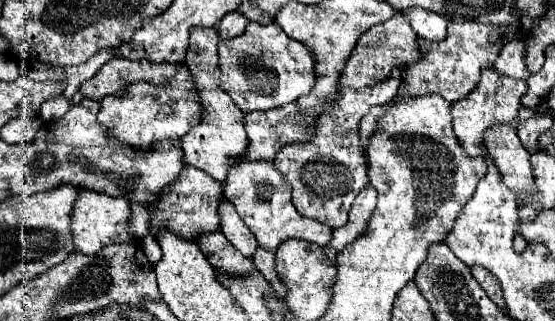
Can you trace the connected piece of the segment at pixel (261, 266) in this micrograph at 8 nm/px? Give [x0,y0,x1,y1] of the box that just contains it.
[253,247,287,301]

